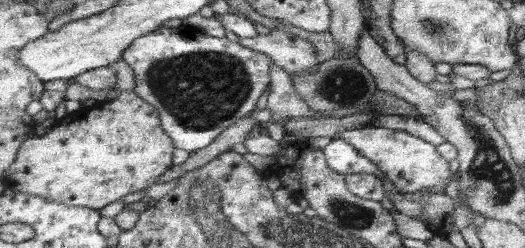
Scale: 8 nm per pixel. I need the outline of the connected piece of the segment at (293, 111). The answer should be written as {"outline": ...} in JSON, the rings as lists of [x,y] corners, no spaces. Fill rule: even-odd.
{"outline":[[[273,63],[270,70],[271,91],[267,99],[267,108],[273,112],[271,118],[274,122],[279,123],[284,128],[286,118],[311,118],[319,116],[317,111],[313,110],[306,100],[301,98],[297,92],[296,86],[292,81],[292,74],[282,66]]]}

